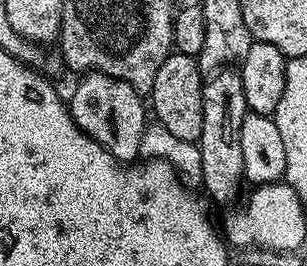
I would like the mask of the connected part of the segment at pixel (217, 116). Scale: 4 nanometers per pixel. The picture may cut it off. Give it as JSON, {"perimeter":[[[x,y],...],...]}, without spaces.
{"perimeter":[[[233,67],[213,73],[202,85],[204,126],[197,146],[202,166],[201,187],[214,200],[234,200],[244,185],[244,153],[240,146],[240,126],[247,114],[242,73]]]}

